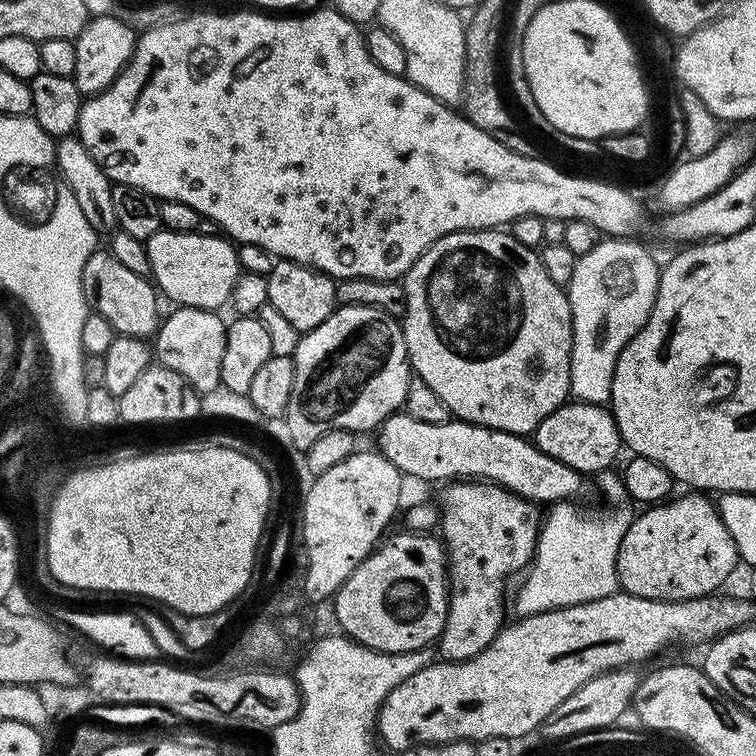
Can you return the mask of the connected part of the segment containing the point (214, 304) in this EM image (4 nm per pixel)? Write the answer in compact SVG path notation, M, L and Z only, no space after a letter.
M161 230L146 243L152 267L151 279L163 295L165 292L173 300L173 305L220 310L223 304L231 301L236 280L242 271L237 245L231 239L223 235L203 237L196 231L178 234Z

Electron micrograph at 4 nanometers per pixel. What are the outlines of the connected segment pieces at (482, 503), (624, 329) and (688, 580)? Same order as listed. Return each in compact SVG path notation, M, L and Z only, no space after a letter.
M452 482L447 485L448 488L444 492L444 502L442 501L442 511L440 513L440 523L438 527L439 535L442 537L442 543L448 553L448 582L450 585L450 593L448 595L448 617L444 623L444 629L440 631L438 647L440 647L441 661L447 663L460 663L462 661L474 658L478 654L482 654L482 650L486 650L494 642L494 638L499 634L501 628L505 627L504 620L504 583L511 578L515 572L523 573L525 569L532 563L532 558L536 554L536 543L540 537L540 525L542 523L542 512L537 505L530 500L524 500L518 494L507 492L505 488L499 488L497 484L489 484L487 482Z
M636 238L601 239L590 254L576 258L574 278L566 289L572 311L572 353L570 354L571 395L582 404L607 405L612 399L614 370L622 350L642 330L656 301L661 265Z
M677 495L667 502L645 507L641 511L644 513L633 519L620 543L616 563L616 573L623 591L651 600L697 600L699 596L710 596L723 589L720 587L738 565L734 538L730 538L730 530L726 530L722 522L719 507L713 501L711 504L707 495L688 495L692 496Z

